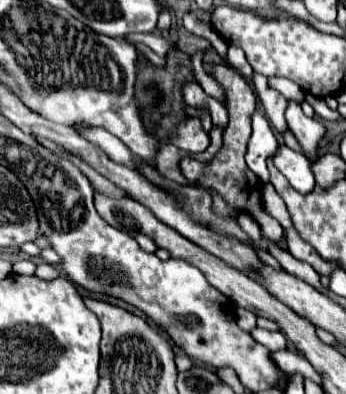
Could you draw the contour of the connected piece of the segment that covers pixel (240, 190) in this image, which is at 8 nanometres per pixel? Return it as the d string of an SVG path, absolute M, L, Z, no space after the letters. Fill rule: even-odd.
M226 63L220 65L212 65L212 79L216 79L226 95L226 111L228 111L228 125L224 129L224 147L222 153L216 153L214 159L210 159L208 163L196 161L192 157L184 157L180 159L180 171L182 175L188 179L188 183L198 185L202 189L214 189L228 205L232 205L236 211L248 213L264 231L264 235L270 241L282 241L284 237L284 229L282 225L266 211L264 201L262 201L262 187L248 187L248 165L244 161L246 155L246 145L252 133L252 113L256 111L256 95L252 91L252 87L242 79L242 75L232 69Z

